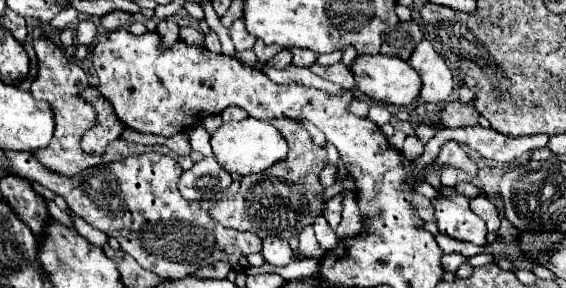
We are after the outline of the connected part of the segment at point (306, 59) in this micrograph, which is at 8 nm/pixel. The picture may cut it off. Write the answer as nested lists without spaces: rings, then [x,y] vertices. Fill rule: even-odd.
[[[303,49],[291,51],[291,53],[293,53],[293,65],[303,65],[303,67],[315,63],[317,57],[319,57],[319,55],[315,55],[313,51],[303,51]]]

